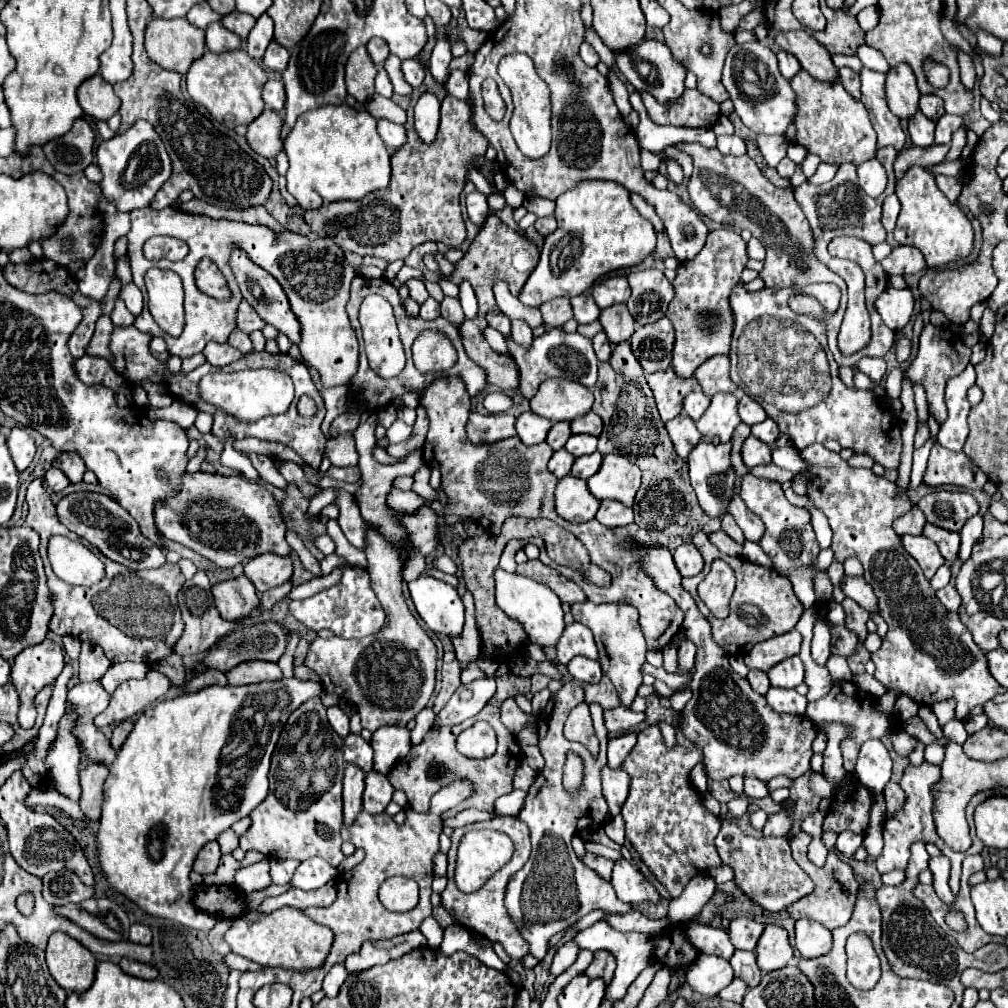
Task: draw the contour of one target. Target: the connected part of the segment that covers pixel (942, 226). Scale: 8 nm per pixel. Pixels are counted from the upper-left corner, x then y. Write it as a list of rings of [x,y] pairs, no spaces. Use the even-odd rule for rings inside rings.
[[[914,165],[906,171],[906,175],[896,185],[896,195],[902,203],[902,211],[898,215],[898,223],[894,229],[894,239],[900,245],[914,245],[922,251],[926,265],[930,269],[944,267],[952,261],[964,259],[972,251],[974,231],[968,217],[956,203],[950,203],[946,195],[936,187],[934,175],[920,165]]]

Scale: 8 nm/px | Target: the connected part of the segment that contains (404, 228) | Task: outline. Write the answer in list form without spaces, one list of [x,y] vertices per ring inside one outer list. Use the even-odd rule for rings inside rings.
[[[452,95],[442,101],[442,119],[436,141],[424,145],[414,131],[408,133],[408,143],[392,155],[390,185],[358,201],[324,203],[320,209],[306,213],[306,223],[320,237],[332,239],[344,251],[358,255],[382,257],[388,263],[406,259],[410,251],[426,241],[460,247],[466,239],[466,227],[460,211],[460,193],[466,183],[466,163],[484,155],[488,139],[470,123],[470,107]]]

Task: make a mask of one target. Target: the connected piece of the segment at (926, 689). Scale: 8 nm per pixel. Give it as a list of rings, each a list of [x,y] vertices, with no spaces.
[[[816,445],[816,449],[804,449],[800,455],[808,461],[808,467],[802,473],[808,475],[808,497],[814,501],[818,509],[824,511],[828,523],[834,531],[832,551],[836,561],[844,561],[846,557],[858,557],[864,565],[864,579],[872,585],[874,595],[878,597],[878,607],[888,623],[888,633],[882,641],[882,647],[872,653],[872,661],[876,663],[874,677],[886,685],[888,689],[900,689],[910,695],[916,703],[934,705],[944,699],[956,699],[956,719],[966,719],[968,711],[974,705],[982,705],[996,695],[1000,695],[1002,685],[990,675],[986,667],[986,653],[974,643],[966,625],[962,625],[958,613],[946,611],[942,603],[936,599],[936,591],[930,587],[930,581],[922,575],[918,563],[908,557],[902,547],[900,535],[894,533],[894,519],[902,517],[910,511],[908,495],[896,491],[896,483],[890,483],[882,477],[876,477],[871,469],[850,469],[848,463],[838,455],[828,451],[824,445]]]

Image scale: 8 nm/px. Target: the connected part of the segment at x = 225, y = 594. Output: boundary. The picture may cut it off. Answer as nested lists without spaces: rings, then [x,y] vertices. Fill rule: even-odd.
[[[246,575],[212,585],[212,595],[220,615],[230,621],[252,613],[260,605],[258,593]]]

